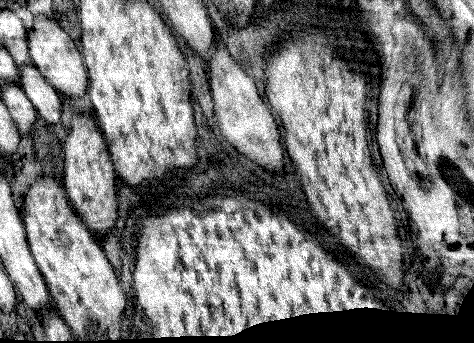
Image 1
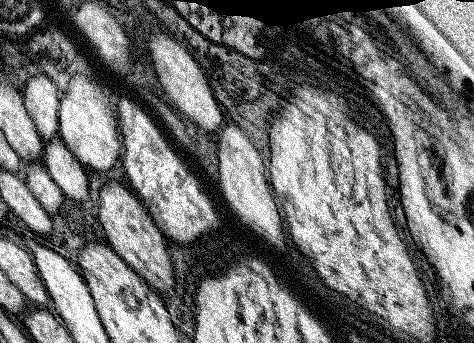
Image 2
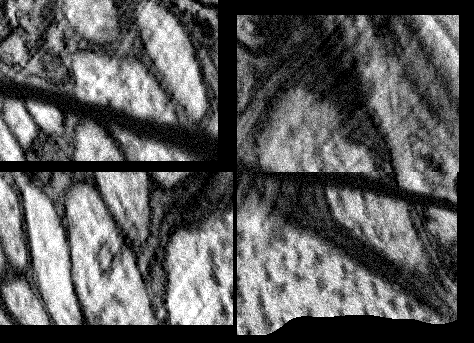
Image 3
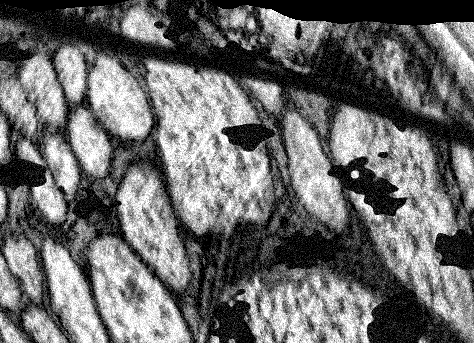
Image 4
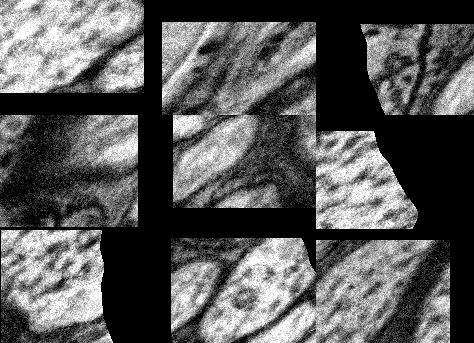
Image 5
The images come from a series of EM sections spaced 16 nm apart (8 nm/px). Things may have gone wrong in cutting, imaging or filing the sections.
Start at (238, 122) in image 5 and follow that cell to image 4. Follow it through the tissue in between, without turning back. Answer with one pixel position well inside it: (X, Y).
(315, 183)

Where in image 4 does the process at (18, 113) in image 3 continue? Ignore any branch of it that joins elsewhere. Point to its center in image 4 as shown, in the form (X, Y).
(67, 175)

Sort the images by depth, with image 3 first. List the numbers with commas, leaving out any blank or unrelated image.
3, 2, 5, 1, 4

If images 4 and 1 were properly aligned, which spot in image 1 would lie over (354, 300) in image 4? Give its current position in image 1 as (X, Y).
(284, 236)

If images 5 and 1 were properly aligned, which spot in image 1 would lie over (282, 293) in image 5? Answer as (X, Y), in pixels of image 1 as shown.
(60, 277)

